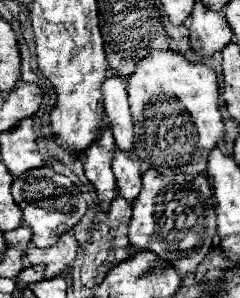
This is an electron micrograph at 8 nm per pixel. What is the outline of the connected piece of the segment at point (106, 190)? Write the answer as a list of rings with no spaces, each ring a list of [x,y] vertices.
[[[110,128],[102,130],[102,136],[98,142],[94,142],[86,152],[84,152],[84,172],[86,178],[92,182],[100,206],[104,212],[108,212],[112,200],[118,196],[118,188],[116,188],[116,178],[112,172],[112,156],[114,156],[116,144],[114,144],[114,136]]]

